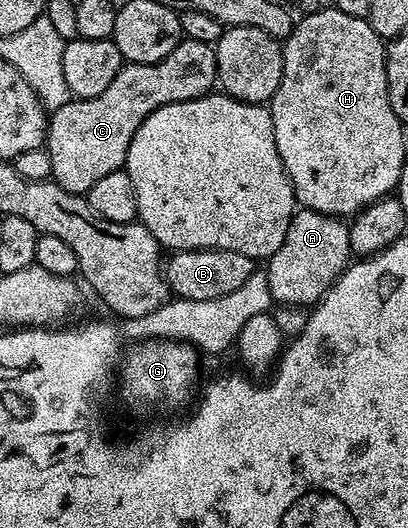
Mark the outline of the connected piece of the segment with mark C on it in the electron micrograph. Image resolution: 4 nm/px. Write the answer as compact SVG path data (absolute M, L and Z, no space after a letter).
M191 38L183 40L156 64L124 64L120 72L116 72L116 80L112 80L100 96L72 100L49 115L44 149L52 160L50 178L69 194L86 195L96 180L125 167L128 144L132 144L136 128L140 128L156 108L211 93L217 76L215 47Z

